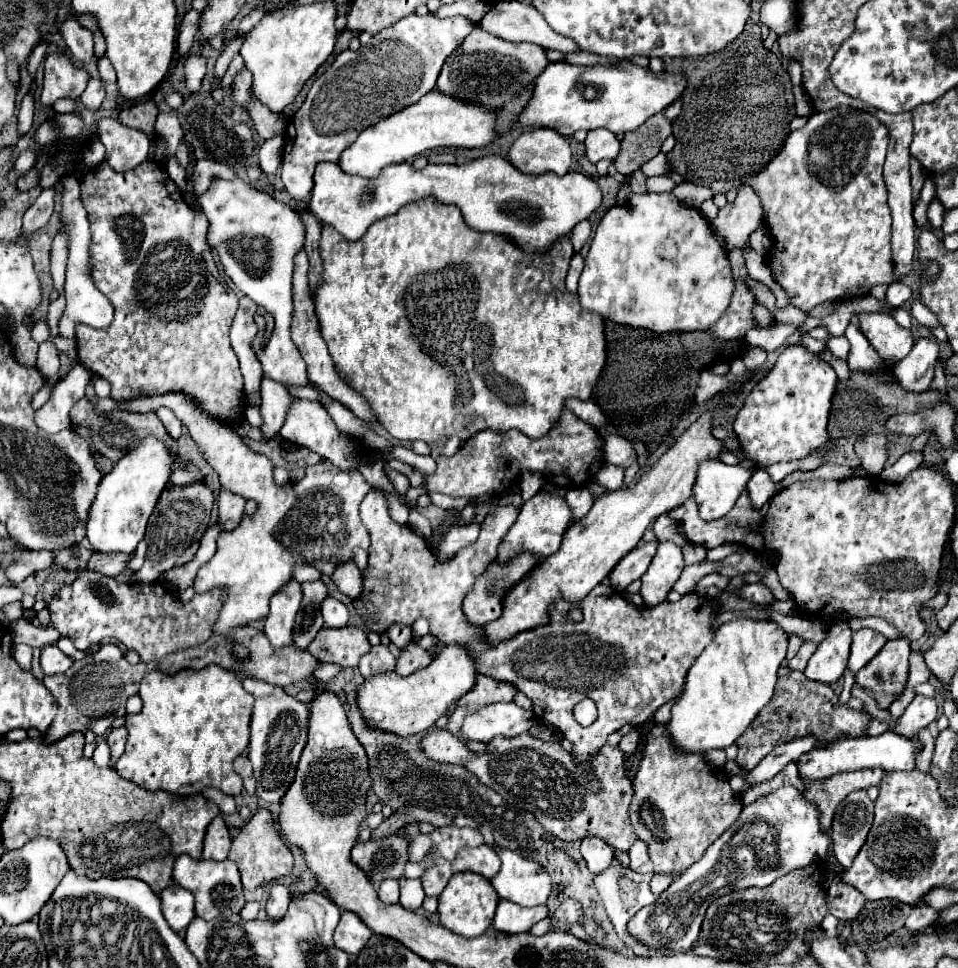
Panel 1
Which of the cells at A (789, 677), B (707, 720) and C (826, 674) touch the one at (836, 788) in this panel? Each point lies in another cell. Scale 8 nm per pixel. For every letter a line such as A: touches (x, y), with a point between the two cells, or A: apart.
A: apart
B: apart
C: apart

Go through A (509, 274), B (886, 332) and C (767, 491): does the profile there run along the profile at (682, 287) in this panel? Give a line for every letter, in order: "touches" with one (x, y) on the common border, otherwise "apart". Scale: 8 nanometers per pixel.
A: touches (588, 308)
B: apart
C: apart

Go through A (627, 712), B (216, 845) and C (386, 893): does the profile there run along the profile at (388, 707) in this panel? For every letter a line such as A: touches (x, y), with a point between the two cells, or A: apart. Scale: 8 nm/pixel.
A: touches (466, 651)
B: apart
C: apart

